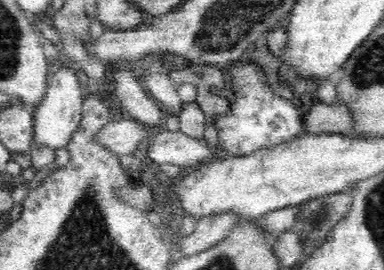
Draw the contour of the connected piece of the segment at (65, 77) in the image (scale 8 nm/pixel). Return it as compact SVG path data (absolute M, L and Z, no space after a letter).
M67 64L58 67L53 79L48 84L42 102L33 110L34 143L49 145L54 150L59 149L59 147L66 147L82 118L83 100L87 94L85 80L86 77L77 67L70 67Z

